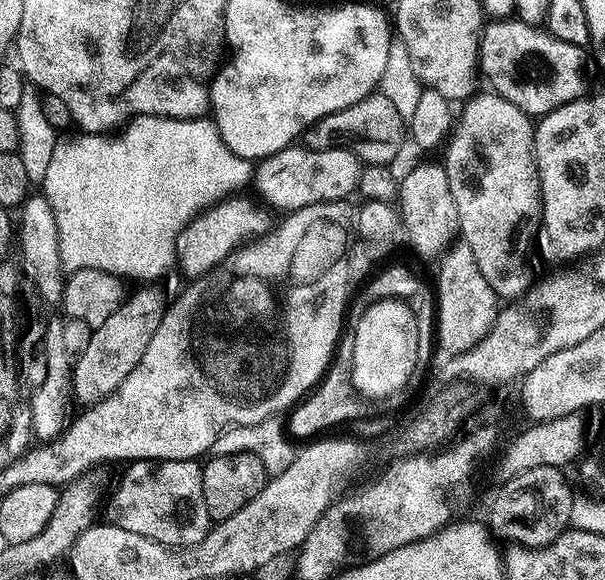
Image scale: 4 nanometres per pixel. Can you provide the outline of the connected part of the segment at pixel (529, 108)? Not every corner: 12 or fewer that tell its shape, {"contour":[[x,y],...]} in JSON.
{"contour":[[495,19],[478,72],[532,119],[584,96],[583,52]]}

